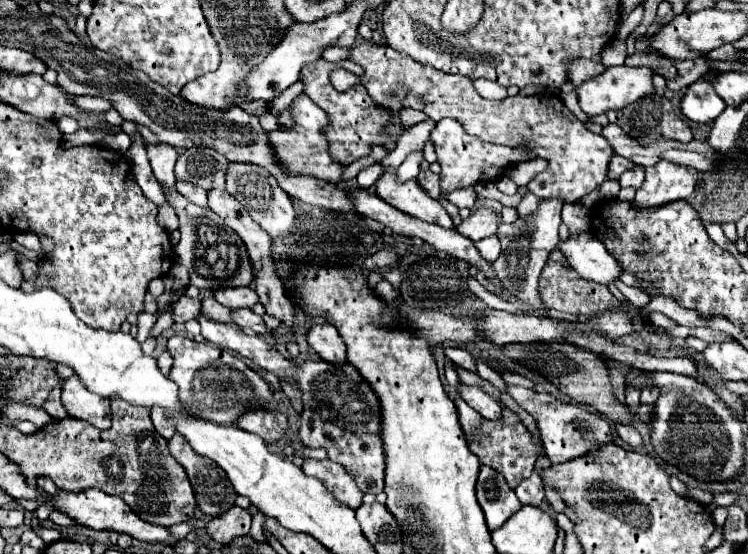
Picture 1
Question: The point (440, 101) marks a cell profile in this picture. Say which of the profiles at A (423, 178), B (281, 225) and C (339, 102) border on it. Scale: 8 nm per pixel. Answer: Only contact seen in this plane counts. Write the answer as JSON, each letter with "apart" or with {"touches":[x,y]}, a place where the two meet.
{"A":"apart","B":"apart","C":{"touches":[372,98]}}

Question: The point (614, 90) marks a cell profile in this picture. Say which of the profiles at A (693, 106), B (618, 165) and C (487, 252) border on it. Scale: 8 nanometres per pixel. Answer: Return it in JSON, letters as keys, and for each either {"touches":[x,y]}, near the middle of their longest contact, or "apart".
{"A":"apart","B":"apart","C":"apart"}

